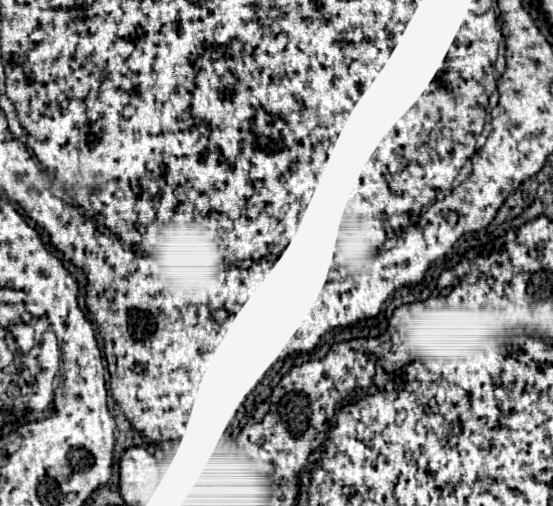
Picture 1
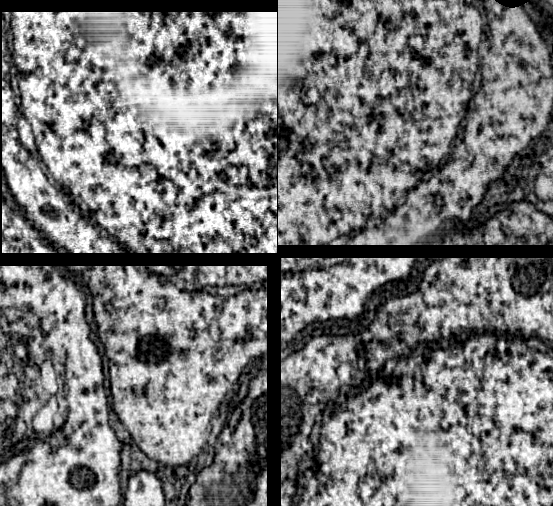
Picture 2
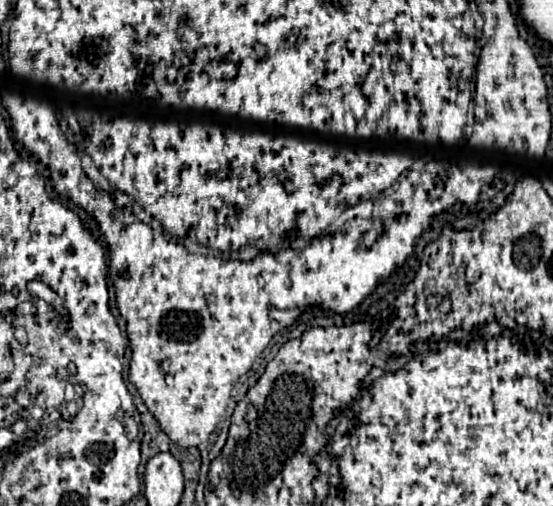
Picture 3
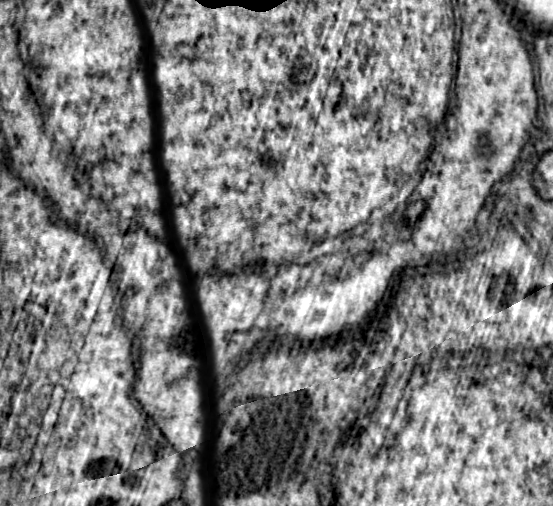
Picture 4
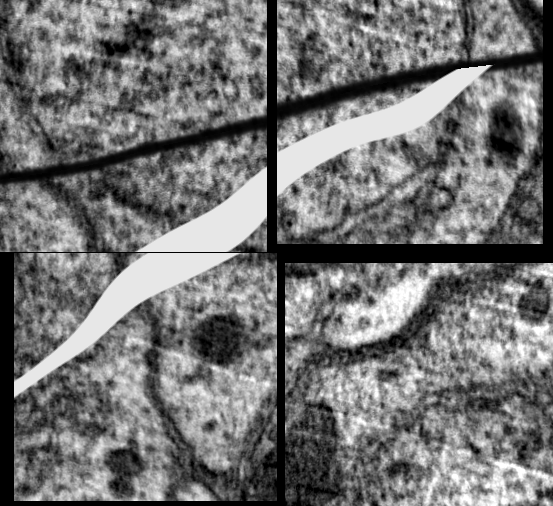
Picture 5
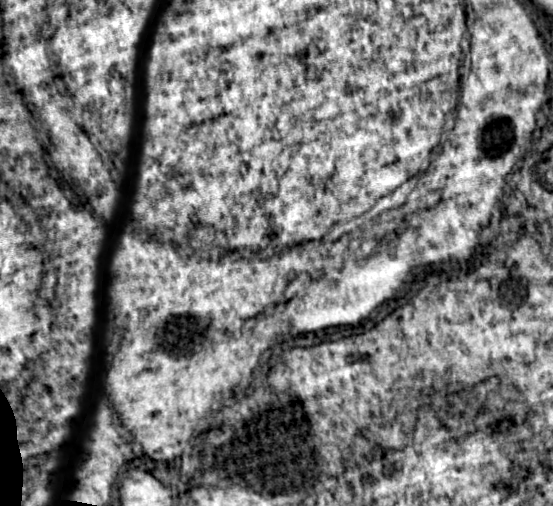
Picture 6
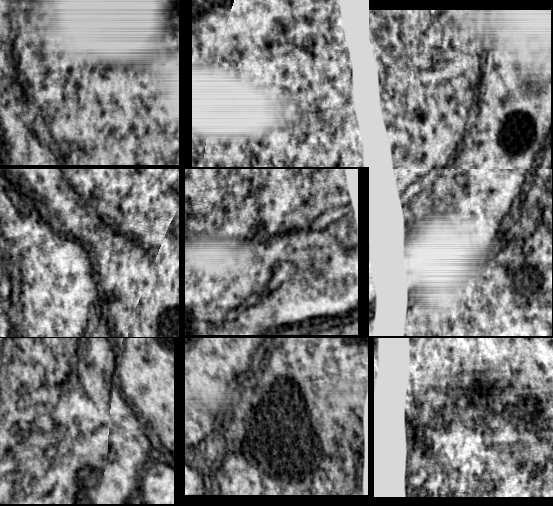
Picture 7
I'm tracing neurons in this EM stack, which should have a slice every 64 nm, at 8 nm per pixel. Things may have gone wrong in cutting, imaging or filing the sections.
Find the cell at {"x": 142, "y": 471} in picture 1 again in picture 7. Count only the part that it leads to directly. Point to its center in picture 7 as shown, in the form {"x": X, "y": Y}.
{"x": 168, "y": 493}

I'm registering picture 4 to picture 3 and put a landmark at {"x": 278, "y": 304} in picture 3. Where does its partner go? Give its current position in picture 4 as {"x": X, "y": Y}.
{"x": 238, "y": 326}

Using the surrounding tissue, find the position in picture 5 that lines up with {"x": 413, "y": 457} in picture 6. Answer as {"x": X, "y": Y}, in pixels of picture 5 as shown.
{"x": 438, "y": 476}

